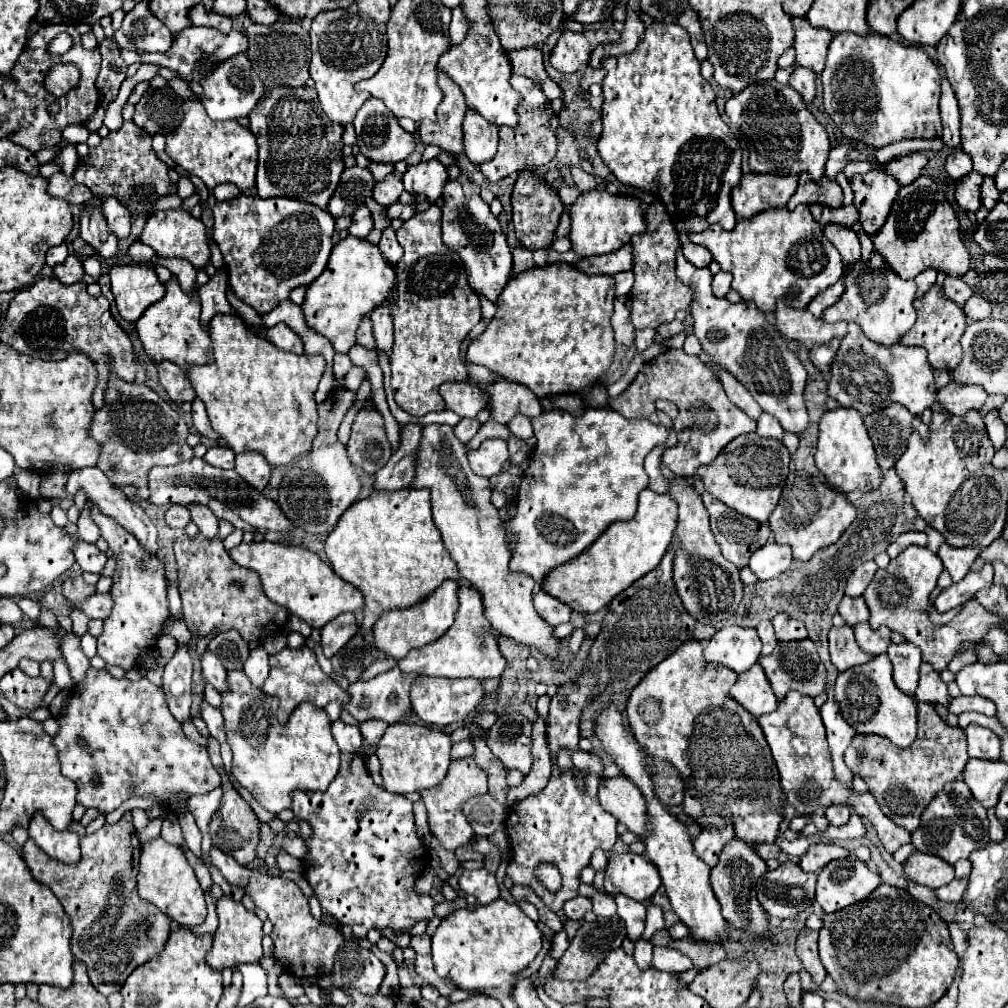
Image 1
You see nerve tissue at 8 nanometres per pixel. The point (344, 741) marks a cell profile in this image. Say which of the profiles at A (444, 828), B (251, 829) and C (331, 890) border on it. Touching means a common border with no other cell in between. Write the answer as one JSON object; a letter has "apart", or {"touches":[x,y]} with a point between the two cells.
{"A":"apart","B":"apart","C":{"touches":[350,752]}}

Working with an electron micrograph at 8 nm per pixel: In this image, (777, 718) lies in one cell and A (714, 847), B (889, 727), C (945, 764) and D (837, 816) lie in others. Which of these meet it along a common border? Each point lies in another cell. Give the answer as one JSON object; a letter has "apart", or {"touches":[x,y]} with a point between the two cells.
{"A":"apart","B":"apart","C":{"touches":[886,815]},"D":{"touches":[840,805]}}

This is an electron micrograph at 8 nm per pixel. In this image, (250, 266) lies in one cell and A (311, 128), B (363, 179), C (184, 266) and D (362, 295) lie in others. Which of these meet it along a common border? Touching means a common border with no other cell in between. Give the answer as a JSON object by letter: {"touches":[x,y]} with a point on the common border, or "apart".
{"A":{"touches":[292,198]},"B":{"touches":[330,213]},"C":"apart","D":{"touches":[325,266]}}

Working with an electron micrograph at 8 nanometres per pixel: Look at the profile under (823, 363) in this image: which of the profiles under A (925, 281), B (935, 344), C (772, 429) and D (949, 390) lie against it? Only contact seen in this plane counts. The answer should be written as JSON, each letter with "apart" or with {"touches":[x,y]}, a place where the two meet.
{"A":"apart","B":"apart","C":"apart","D":"apart"}

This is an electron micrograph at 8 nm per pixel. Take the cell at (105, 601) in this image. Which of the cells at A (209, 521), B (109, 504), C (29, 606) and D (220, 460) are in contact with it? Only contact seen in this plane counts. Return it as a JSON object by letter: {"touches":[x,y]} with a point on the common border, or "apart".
{"A":"apart","B":"apart","C":"apart","D":"apart"}

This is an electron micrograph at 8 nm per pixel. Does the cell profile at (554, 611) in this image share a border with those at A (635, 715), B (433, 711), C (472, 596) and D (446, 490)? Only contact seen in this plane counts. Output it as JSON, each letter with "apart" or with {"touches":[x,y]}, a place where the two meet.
{"A":"apart","B":"apart","C":"apart","D":{"touches":[538,611]}}

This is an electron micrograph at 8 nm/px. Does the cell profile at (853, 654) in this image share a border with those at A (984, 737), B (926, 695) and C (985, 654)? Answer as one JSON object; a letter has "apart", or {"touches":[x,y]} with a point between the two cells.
{"A":"apart","B":"apart","C":"apart"}

